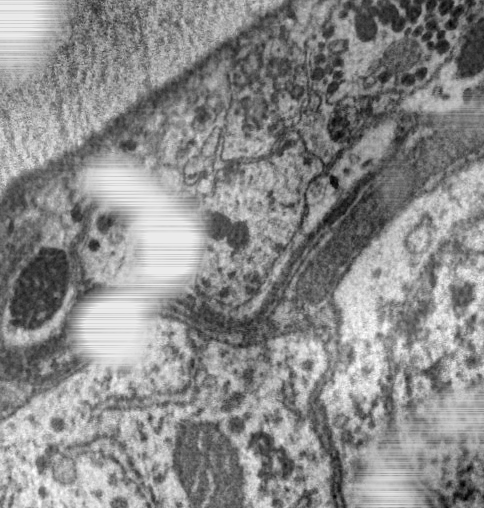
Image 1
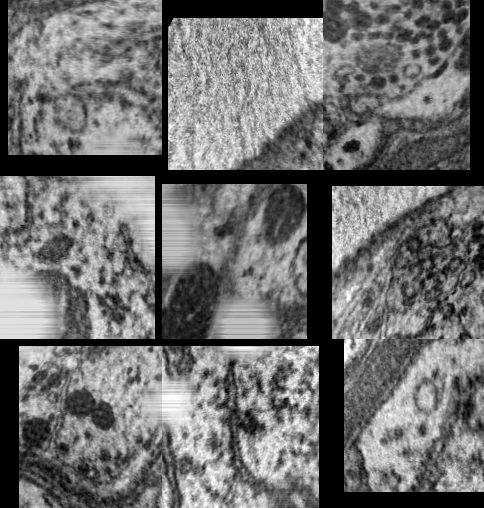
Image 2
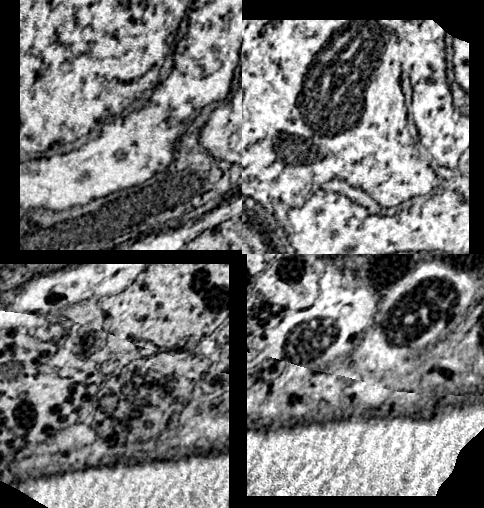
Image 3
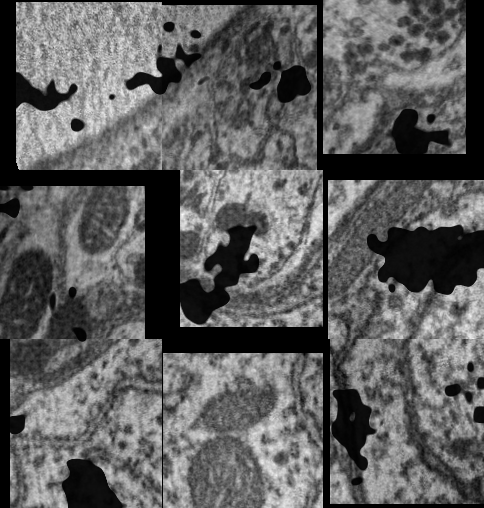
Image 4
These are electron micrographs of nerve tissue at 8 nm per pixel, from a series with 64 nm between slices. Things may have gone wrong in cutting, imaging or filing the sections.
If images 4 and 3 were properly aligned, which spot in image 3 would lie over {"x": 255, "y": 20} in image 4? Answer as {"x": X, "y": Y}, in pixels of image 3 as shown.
{"x": 114, "y": 450}

